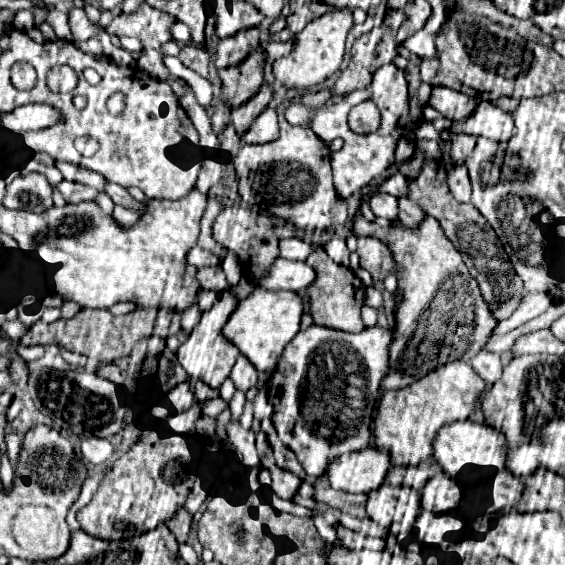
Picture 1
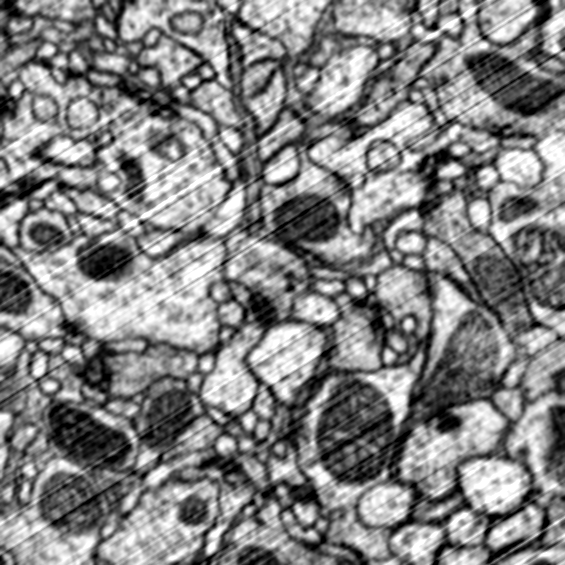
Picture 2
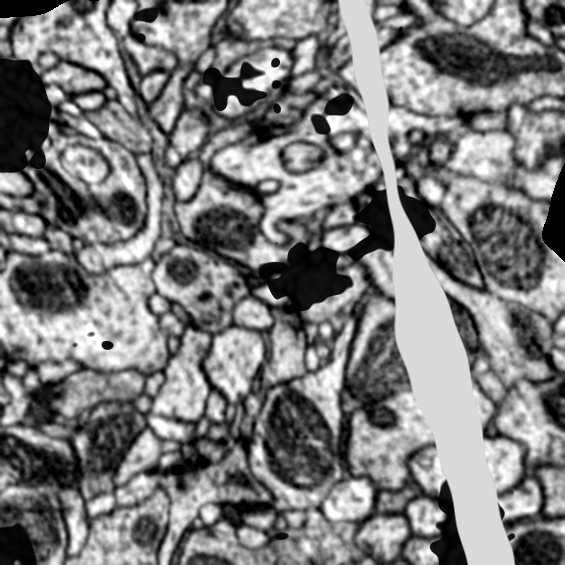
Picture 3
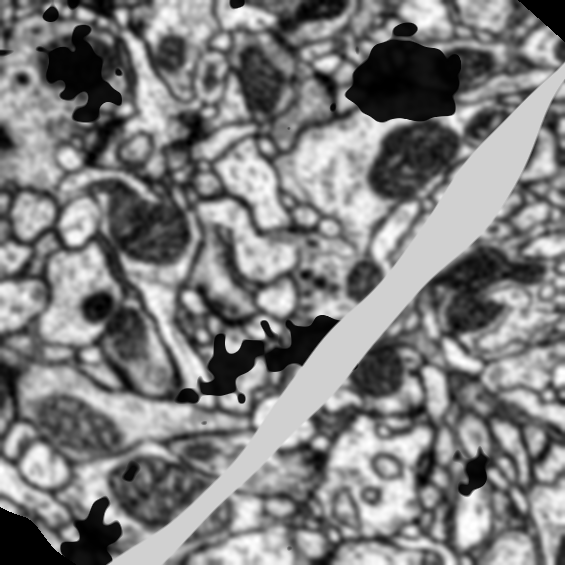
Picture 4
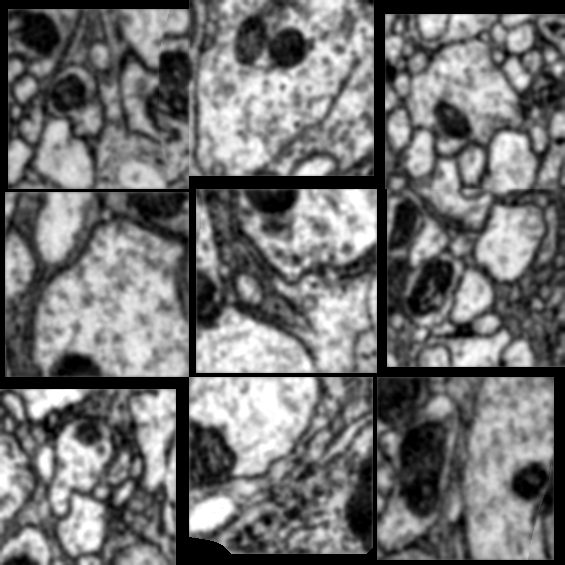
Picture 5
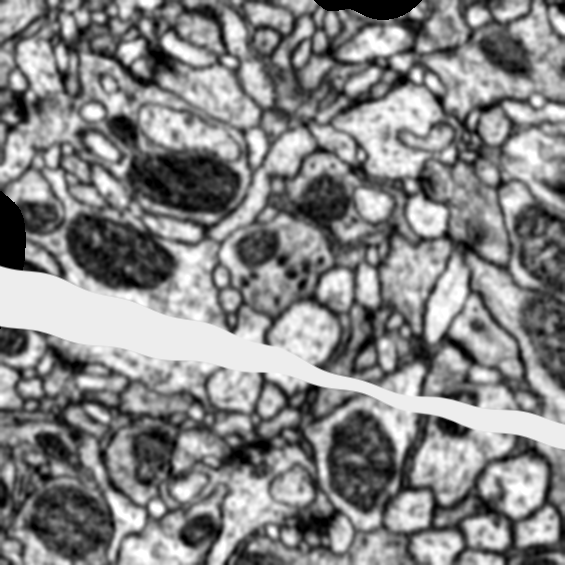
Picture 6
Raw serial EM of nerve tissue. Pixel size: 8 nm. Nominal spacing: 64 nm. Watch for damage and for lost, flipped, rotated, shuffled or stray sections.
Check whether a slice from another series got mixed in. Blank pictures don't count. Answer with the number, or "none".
5

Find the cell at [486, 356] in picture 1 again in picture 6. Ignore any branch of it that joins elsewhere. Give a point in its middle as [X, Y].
[528, 402]

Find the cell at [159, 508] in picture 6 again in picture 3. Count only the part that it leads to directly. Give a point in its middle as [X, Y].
[104, 505]

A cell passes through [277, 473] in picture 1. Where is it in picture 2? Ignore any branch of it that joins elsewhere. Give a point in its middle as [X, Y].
[307, 511]

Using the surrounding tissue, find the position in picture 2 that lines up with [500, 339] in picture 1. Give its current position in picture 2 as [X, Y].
[519, 375]

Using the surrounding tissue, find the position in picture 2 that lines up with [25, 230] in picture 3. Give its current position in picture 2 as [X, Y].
[88, 206]

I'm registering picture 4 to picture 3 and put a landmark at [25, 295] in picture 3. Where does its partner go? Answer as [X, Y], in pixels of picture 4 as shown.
[427, 137]

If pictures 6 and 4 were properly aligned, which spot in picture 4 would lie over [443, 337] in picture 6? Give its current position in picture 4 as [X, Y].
[165, 349]

